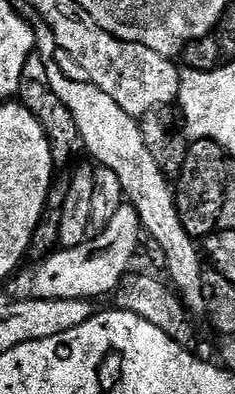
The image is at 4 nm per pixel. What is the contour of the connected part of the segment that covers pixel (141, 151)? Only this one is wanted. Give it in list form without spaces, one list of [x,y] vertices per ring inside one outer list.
[[[35,19],[30,22],[30,26],[35,32],[37,55],[45,63],[45,71],[49,75],[49,87],[53,87],[57,99],[61,99],[61,103],[69,107],[69,115],[73,115],[73,123],[77,123],[82,148],[85,147],[91,152],[92,162],[99,161],[95,163],[113,171],[113,175],[121,179],[124,198],[137,211],[142,232],[148,238],[156,240],[158,246],[164,251],[167,264],[166,276],[188,313],[205,314],[205,291],[203,290],[205,261],[201,256],[200,246],[196,238],[188,235],[181,223],[181,215],[175,206],[175,190],[172,182],[161,171],[161,167],[157,167],[153,155],[149,155],[149,147],[145,147],[139,121],[125,111],[121,111],[121,107],[117,107],[117,102],[109,95],[105,95],[101,87],[91,84],[86,79],[74,81],[59,66],[59,61],[55,58],[56,50],[52,48],[55,45],[53,31],[46,23]]]

